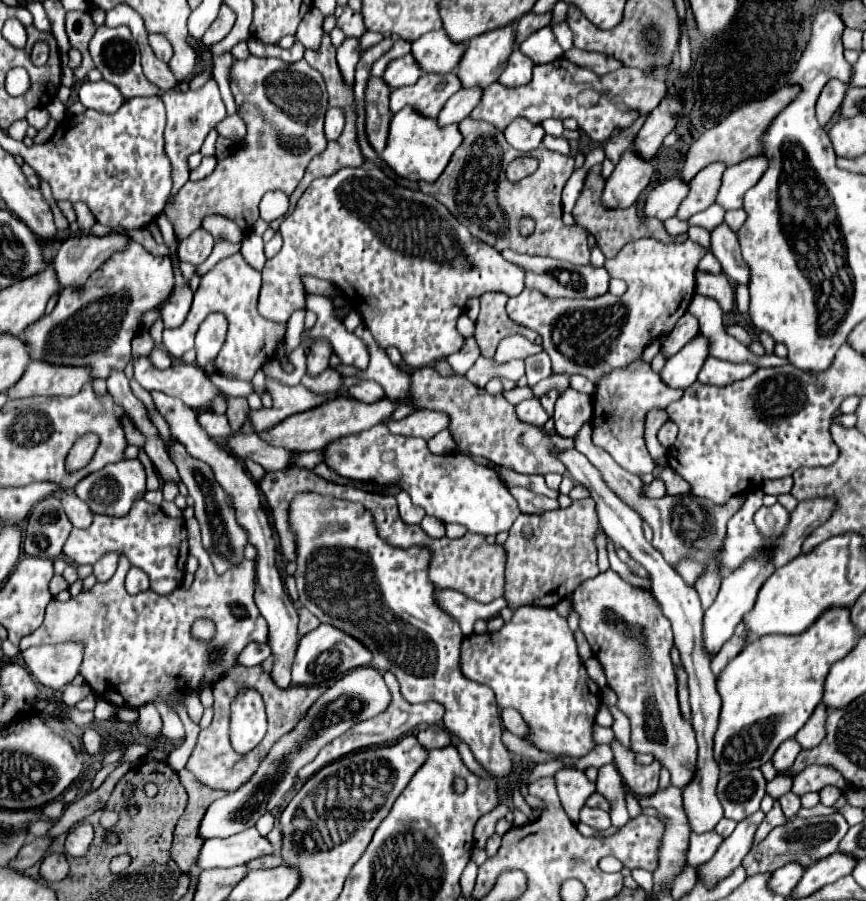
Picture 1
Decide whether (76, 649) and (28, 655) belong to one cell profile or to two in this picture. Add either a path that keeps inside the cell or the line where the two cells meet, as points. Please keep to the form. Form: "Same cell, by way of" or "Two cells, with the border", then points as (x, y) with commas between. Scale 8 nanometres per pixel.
Same cell, by way of (52, 660)

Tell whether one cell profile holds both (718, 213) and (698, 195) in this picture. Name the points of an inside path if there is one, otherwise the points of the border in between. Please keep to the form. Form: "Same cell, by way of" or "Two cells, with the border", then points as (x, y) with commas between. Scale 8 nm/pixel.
Two cells, with the border (688, 222), (688, 219), (691, 219), (692, 215), (705, 211), (708, 207), (710, 207), (710, 205), (713, 205), (715, 202)

